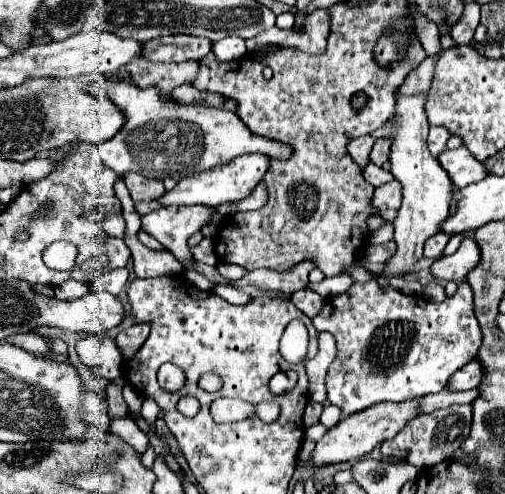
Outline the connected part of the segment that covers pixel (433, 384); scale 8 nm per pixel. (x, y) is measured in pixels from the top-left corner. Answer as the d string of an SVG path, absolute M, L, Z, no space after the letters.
M375 280L365 284L353 284L345 294L327 300L323 310L313 318L313 326L317 328L317 332L331 332L337 340L339 358L329 366L327 372L329 402L341 406L341 418L345 418L359 408L367 408L375 402L403 402L415 396L445 390L449 378L465 364L475 360L479 354L483 334L473 310L473 290L467 280L459 284L455 296L445 298L443 302L429 302L419 296L405 296L395 288L381 292Z

